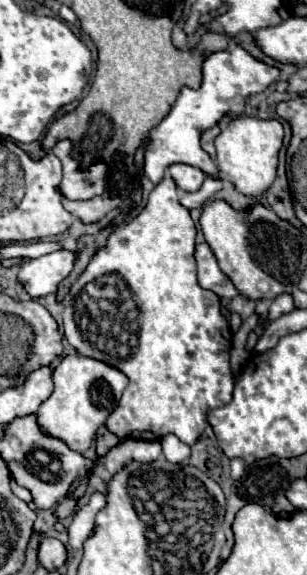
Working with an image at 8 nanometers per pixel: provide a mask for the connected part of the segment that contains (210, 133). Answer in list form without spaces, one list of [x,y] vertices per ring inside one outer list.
[[[209,128],[209,130],[205,130],[203,132],[203,136],[201,136],[201,146],[215,158],[215,144],[213,144],[213,140],[215,140],[215,136],[221,132],[221,128]]]

